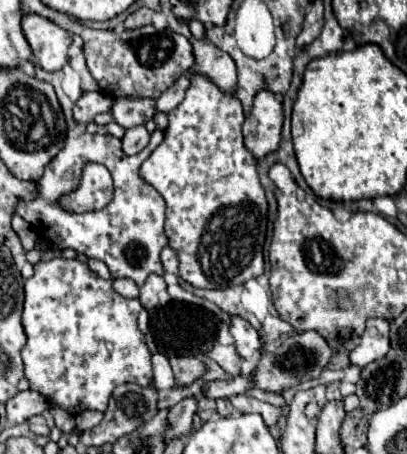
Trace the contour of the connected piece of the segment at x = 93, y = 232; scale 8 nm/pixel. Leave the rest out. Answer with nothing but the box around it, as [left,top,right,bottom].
[17,130,167,288]

